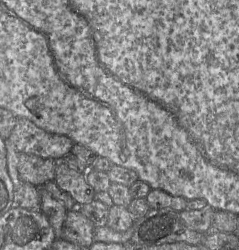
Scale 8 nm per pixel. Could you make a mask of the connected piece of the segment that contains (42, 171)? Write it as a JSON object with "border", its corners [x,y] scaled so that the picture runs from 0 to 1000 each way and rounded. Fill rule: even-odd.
{"border":[[[79,612],[71,680],[92,728],[172,752],[230,708],[234,644],[134,616]]]}

